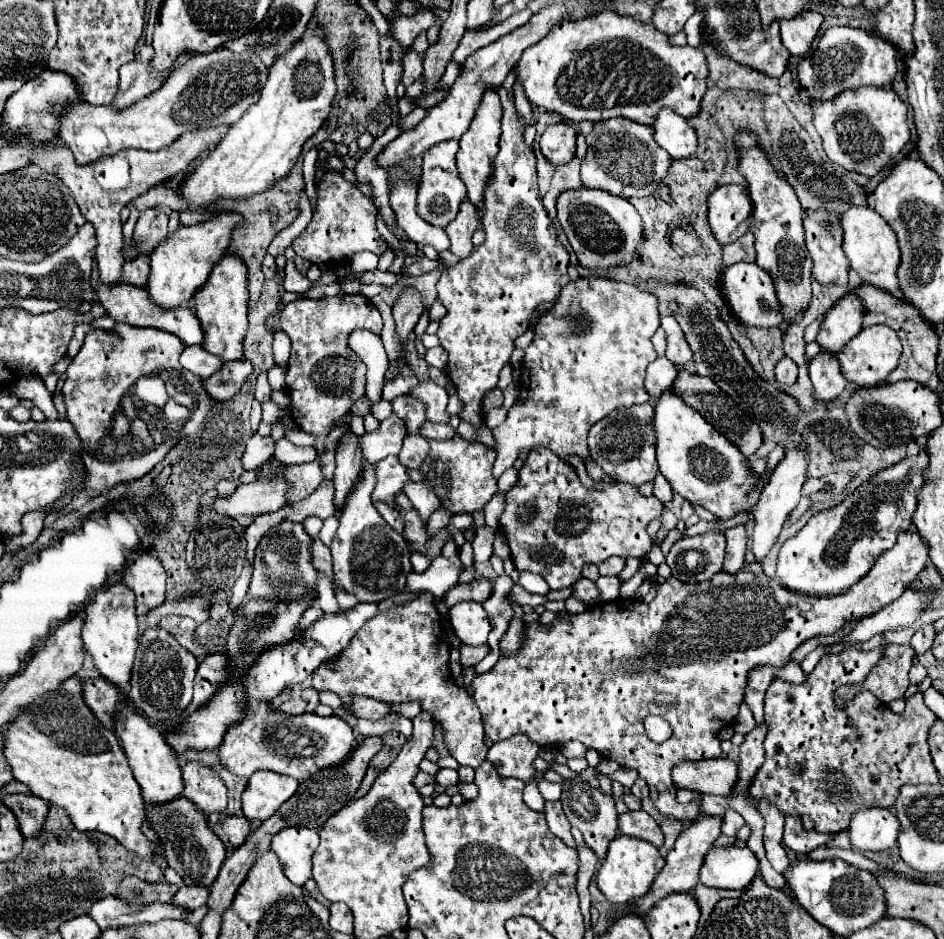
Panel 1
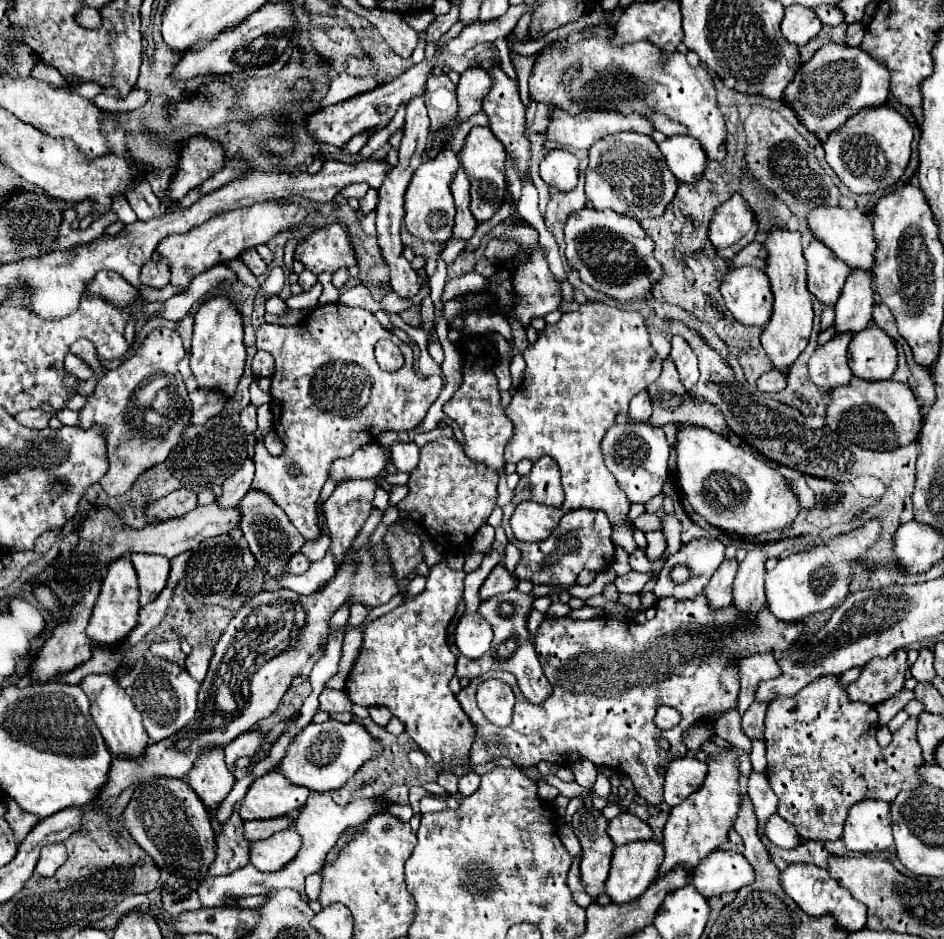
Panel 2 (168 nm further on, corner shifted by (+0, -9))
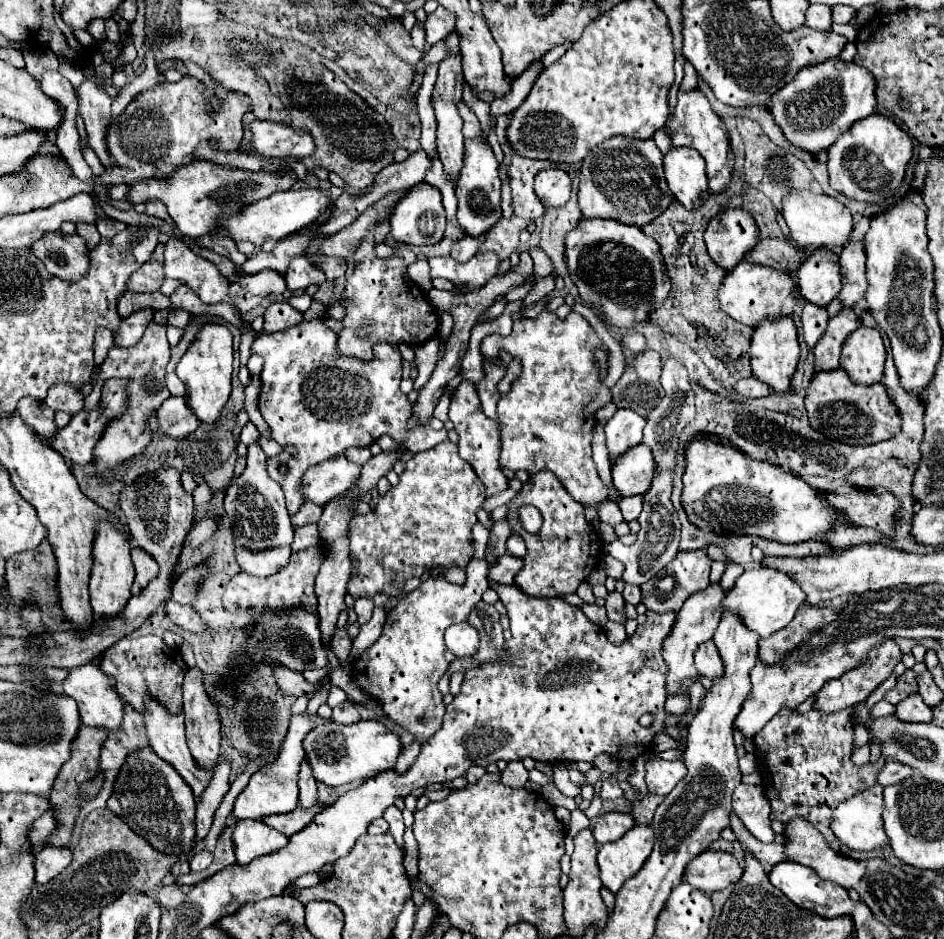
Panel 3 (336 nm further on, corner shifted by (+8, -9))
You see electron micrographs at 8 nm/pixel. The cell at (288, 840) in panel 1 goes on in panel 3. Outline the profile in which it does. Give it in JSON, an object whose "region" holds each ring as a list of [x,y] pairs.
{"region":[[[237,820],[233,830],[233,844],[237,864],[249,864],[251,860],[271,854],[289,842],[285,834],[269,828],[263,820]]]}

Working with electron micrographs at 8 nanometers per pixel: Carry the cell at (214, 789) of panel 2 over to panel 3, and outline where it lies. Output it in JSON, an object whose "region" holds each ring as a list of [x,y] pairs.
{"region":[[[189,668],[183,682],[183,712],[185,712],[185,728],[187,728],[187,744],[191,748],[193,758],[199,762],[199,766],[213,770],[213,764],[219,756],[219,740],[221,740],[221,724],[217,716],[217,706],[211,704],[211,698],[207,696],[203,688],[203,674],[199,668]]]}

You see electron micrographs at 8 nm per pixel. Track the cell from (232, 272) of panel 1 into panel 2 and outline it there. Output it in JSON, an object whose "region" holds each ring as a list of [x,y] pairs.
{"region":[[[217,294],[205,300],[195,314],[193,346],[191,346],[191,370],[199,382],[199,388],[219,388],[229,398],[235,394],[239,378],[245,366],[243,346],[243,316],[229,296]]]}

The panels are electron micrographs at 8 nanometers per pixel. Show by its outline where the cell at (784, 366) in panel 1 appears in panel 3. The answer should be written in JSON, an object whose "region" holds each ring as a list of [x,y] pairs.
{"region":[[[747,378],[747,380],[739,380],[733,390],[745,398],[763,398],[763,396],[769,396],[771,394],[771,388],[769,386],[763,386],[763,382],[759,382],[757,378]]]}

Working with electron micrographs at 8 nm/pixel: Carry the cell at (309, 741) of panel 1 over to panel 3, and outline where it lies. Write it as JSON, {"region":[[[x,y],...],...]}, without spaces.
{"region":[[[361,720],[351,726],[331,722],[311,730],[303,740],[303,750],[317,782],[327,786],[343,786],[355,780],[369,780],[379,772],[395,768],[401,752],[401,740],[379,720]]]}

